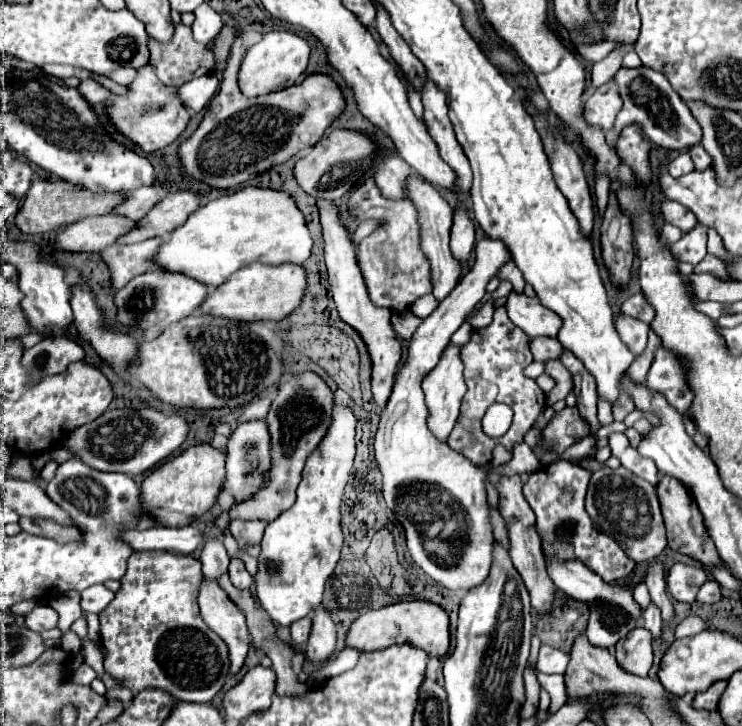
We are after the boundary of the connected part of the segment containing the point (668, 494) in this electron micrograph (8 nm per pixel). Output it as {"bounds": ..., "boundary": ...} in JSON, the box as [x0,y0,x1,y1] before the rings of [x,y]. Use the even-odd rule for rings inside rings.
{"bounds":[656,475,722,565],"boundary":[[[664,475],[664,477],[660,477],[660,481],[656,485],[656,493],[658,493],[660,507],[662,507],[664,523],[668,529],[668,547],[672,547],[688,557],[694,557],[706,565],[720,565],[722,561],[716,553],[716,547],[712,545],[712,539],[706,535],[702,515],[698,511],[698,505],[694,503],[692,495],[688,493],[688,489],[680,481],[676,481],[676,477]]]}

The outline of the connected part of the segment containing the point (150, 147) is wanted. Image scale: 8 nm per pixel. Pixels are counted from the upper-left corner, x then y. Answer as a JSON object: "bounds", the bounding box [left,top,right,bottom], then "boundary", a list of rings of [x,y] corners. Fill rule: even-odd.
{"bounds":[108,65,190,153],"boundary":[[[146,65],[144,69],[138,69],[138,77],[134,79],[134,83],[128,89],[130,89],[130,93],[126,97],[114,95],[108,101],[110,117],[112,117],[112,123],[116,125],[116,129],[122,135],[126,135],[130,141],[138,143],[144,153],[158,151],[158,149],[170,145],[172,141],[176,141],[178,135],[186,129],[188,119],[190,119],[188,109],[176,97],[176,89],[168,89],[166,85],[160,85],[160,81],[154,77],[150,65]]]}

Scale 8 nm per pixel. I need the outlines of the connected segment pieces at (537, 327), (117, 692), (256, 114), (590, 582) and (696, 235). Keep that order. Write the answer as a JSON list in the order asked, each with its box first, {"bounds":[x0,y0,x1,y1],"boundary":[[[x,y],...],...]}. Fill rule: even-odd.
[{"bounds":[506,291,562,337],"boundary":[[[510,291],[506,301],[508,317],[514,325],[518,325],[528,337],[556,337],[562,321],[556,313],[546,309],[538,297],[528,297],[524,293]]]},{"bounds":[105,688,134,705],"boundary":[[[126,688],[112,689],[107,690],[105,697],[107,700],[119,700],[123,704],[127,705],[132,702],[134,693]]]},{"bounds":[178,35,346,189],"boundary":[[[238,35],[226,61],[220,91],[210,101],[198,131],[178,149],[184,171],[216,189],[238,187],[254,175],[288,161],[300,149],[316,145],[332,121],[346,109],[342,89],[332,77],[322,73],[308,75],[302,83],[264,97],[244,97],[236,81],[242,59],[242,35]]]},{"bounds":[544,557,642,653],"boundary":[[[544,557],[546,559],[546,571],[548,577],[554,581],[554,585],[564,591],[566,595],[580,599],[580,601],[592,601],[590,603],[590,619],[588,619],[588,629],[586,629],[586,637],[590,641],[590,645],[596,647],[604,647],[610,649],[610,653],[614,653],[616,643],[626,637],[632,629],[638,627],[642,615],[640,615],[640,607],[636,607],[636,601],[632,599],[630,589],[618,587],[618,585],[608,585],[602,581],[602,577],[598,573],[594,573],[586,563],[578,561],[578,559],[568,559],[568,561],[558,561],[558,557]]]},{"bounds":[670,225,708,265],"boundary":[[[696,225],[696,229],[682,235],[680,241],[672,243],[670,249],[678,253],[678,259],[698,265],[706,257],[706,231],[708,229],[704,225]]]}]

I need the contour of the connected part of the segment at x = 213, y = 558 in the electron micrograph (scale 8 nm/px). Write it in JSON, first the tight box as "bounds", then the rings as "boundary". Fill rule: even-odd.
{"bounds":[200,541,230,581],"boundary":[[[208,541],[208,545],[204,545],[204,549],[200,551],[200,563],[204,579],[218,581],[224,573],[228,573],[230,557],[220,541]]]}

